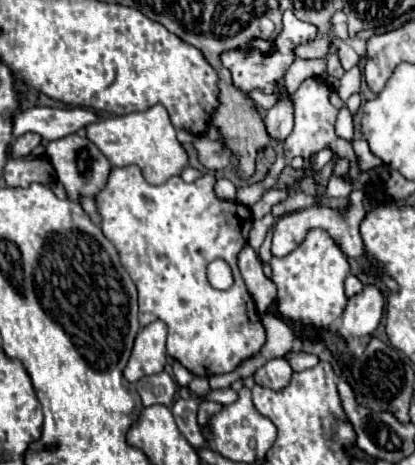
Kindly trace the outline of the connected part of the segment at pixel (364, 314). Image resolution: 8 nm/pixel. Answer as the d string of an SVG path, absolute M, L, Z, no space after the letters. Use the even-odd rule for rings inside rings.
M366 286L358 296L350 298L344 314L342 326L336 328L336 334L344 340L360 338L372 334L382 318L384 310L384 294L378 286Z

